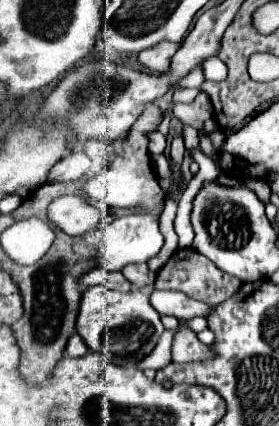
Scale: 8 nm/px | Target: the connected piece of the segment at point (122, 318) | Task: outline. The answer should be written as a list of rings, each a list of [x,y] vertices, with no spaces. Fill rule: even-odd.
[[[92,286],[82,294],[76,332],[82,336],[90,350],[106,354],[120,366],[132,366],[154,350],[158,338],[164,332],[164,326],[158,312],[150,304],[148,292],[114,292],[106,286]]]

